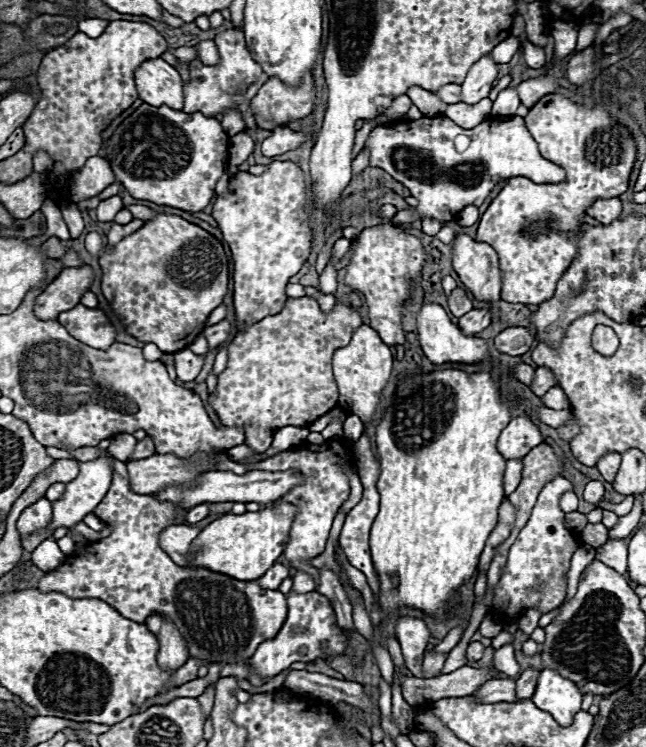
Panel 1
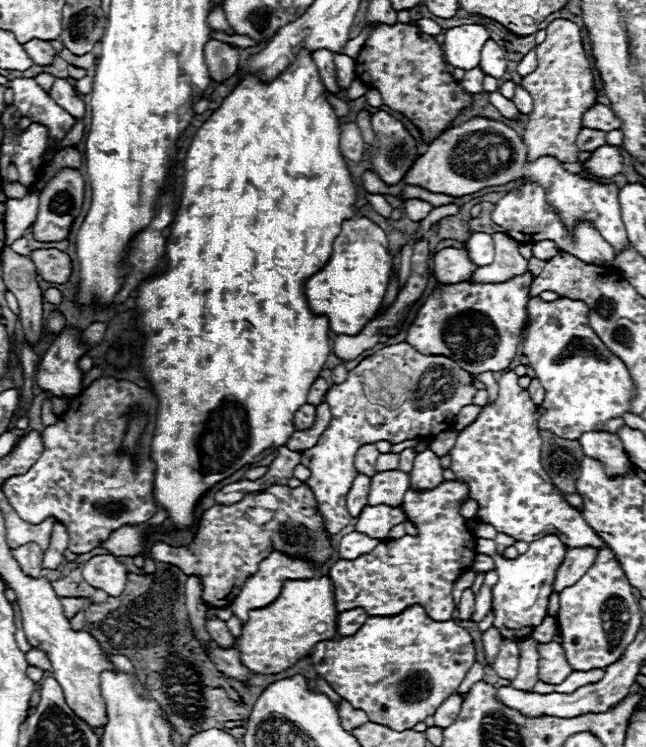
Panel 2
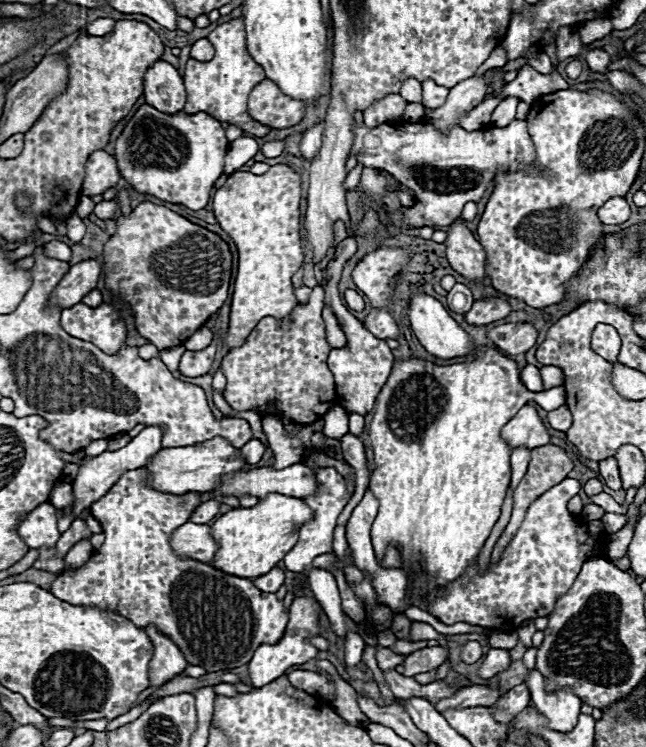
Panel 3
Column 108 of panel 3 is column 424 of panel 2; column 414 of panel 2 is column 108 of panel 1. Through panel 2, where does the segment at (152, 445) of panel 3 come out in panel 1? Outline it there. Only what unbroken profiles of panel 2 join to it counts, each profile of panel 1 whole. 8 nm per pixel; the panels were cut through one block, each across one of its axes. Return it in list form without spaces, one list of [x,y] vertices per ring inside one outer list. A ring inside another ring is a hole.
[[[96,458],[88,462],[80,462],[80,476],[66,484],[66,492],[62,500],[54,502],[52,528],[72,528],[82,522],[86,514],[90,514],[96,504],[106,496],[106,490],[112,482],[112,460]]]

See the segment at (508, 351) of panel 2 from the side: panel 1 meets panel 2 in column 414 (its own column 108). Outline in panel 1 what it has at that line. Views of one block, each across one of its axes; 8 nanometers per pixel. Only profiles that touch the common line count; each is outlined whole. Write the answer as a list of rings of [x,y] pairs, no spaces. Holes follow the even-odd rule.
[[[78,304],[76,308],[62,312],[58,322],[68,330],[70,336],[88,346],[108,350],[116,342],[116,328],[100,308],[86,308]]]

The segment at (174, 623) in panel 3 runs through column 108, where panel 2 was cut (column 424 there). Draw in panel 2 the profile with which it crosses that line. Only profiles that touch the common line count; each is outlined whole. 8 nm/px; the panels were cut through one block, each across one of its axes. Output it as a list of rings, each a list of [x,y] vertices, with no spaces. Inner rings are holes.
[[[462,480],[444,481],[434,490],[408,488],[400,508],[404,508],[406,518],[418,528],[418,534],[380,542],[370,554],[356,560],[338,560],[328,574],[336,588],[336,608],[340,612],[344,608],[364,608],[368,616],[396,616],[420,604],[430,618],[450,620],[452,584],[472,568],[476,558],[476,536],[460,514],[460,506],[468,498],[470,490]]]

